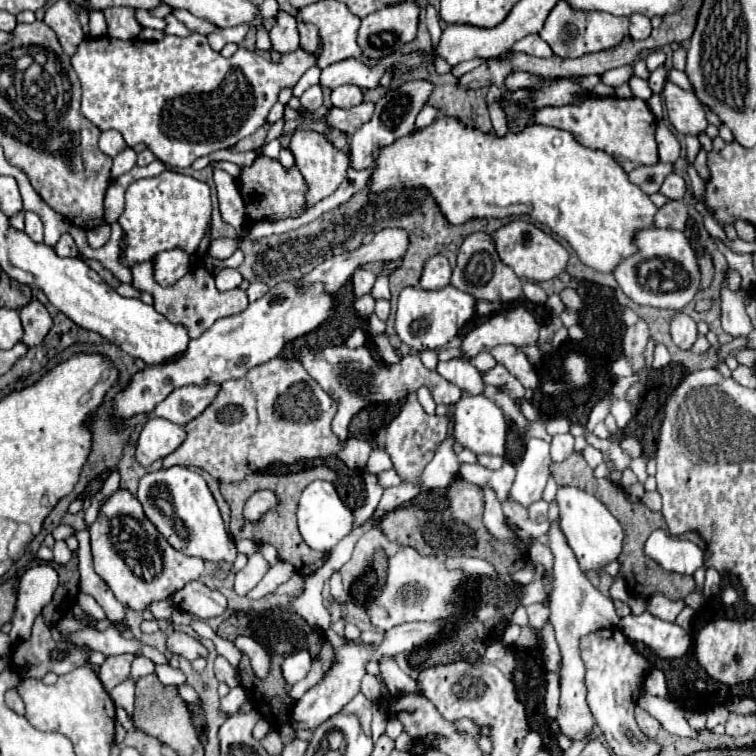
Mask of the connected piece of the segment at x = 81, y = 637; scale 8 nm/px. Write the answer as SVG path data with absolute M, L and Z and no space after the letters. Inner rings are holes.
M109 626L107 630L95 630L95 628L85 628L81 632L73 632L71 636L67 636L71 642L75 644L87 644L91 650L99 650L105 656L117 656L117 654L135 653L149 657L156 664L168 664L166 657L148 646L147 644L137 640L125 640L121 638L121 634Z

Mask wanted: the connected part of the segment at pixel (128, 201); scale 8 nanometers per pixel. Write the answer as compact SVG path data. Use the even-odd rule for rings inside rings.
M165 170L155 178L137 180L125 192L125 210L119 216L119 224L123 228L125 242L119 260L127 268L153 260L159 252L171 248L195 254L199 242L205 238L207 226L211 224L209 186L193 176L171 170Z

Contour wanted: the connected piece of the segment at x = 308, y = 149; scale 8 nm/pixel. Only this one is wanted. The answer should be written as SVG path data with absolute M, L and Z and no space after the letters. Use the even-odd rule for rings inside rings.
M295 130L289 142L289 148L295 156L295 164L299 166L301 174L305 176L307 184L309 184L309 192L307 192L307 204L313 206L319 200L327 198L329 194L335 192L335 188L345 180L347 170L351 166L351 156L349 150L335 150L335 146L331 146L331 142L327 142L327 136L321 132L313 132L313 130Z

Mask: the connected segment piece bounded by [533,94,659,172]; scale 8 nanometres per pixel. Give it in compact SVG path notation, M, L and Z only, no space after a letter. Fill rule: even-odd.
M593 96L581 98L577 104L567 106L543 106L533 110L533 120L537 124L555 126L561 130L569 130L575 138L589 146L605 150L625 172L631 172L645 164L655 164L657 158L657 142L655 142L655 116L649 110L647 102L641 98L617 98L617 96Z

